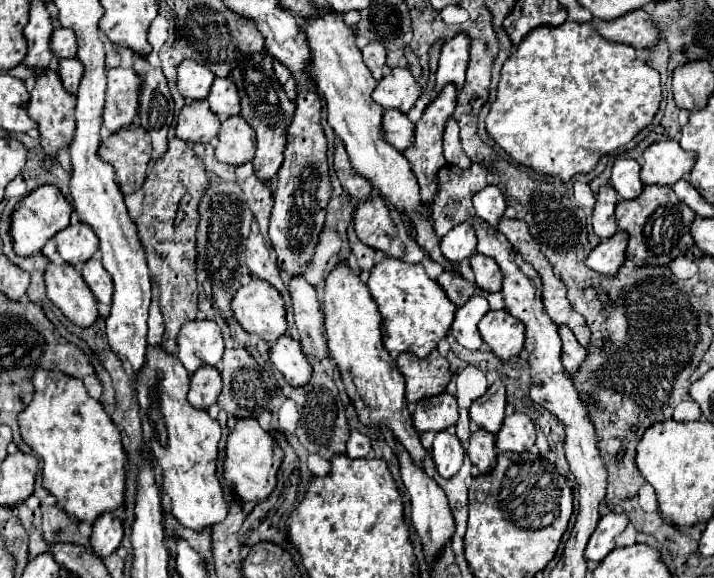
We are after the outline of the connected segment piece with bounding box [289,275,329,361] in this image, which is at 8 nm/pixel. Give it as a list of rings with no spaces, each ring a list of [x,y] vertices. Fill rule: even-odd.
[[[301,275],[289,279],[289,293],[295,309],[295,323],[301,333],[301,345],[307,355],[317,357],[319,361],[329,357],[327,339],[323,333],[323,309],[317,299],[315,287],[311,287]]]

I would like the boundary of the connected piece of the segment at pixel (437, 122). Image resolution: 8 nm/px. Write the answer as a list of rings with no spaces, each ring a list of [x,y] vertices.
[[[453,83],[443,87],[443,91],[427,105],[421,119],[417,121],[415,145],[409,147],[407,151],[403,151],[403,155],[407,155],[407,161],[411,161],[411,165],[413,165],[413,173],[417,177],[417,181],[419,181],[421,199],[423,199],[425,205],[431,205],[431,197],[437,193],[437,171],[447,163],[445,157],[443,157],[443,129],[445,129],[447,119],[453,115],[457,95],[459,95],[459,89]]]

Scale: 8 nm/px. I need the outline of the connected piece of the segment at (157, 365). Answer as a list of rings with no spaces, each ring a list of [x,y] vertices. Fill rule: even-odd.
[[[153,347],[147,353],[145,367],[137,373],[139,379],[145,379],[153,389],[157,381],[157,371],[163,373],[159,381],[159,409],[165,419],[165,427],[169,433],[167,447],[161,447],[157,441],[151,443],[151,449],[157,457],[157,463],[163,473],[163,489],[173,501],[175,519],[193,531],[203,531],[215,523],[221,523],[227,517],[229,505],[225,501],[223,485],[217,477],[217,455],[219,455],[219,439],[221,425],[211,419],[207,411],[193,409],[187,401],[189,391],[189,373],[181,365],[181,361],[173,355],[167,355],[163,347]]]

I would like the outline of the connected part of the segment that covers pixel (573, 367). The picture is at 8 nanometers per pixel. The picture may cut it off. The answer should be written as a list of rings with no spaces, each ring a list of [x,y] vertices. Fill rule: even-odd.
[[[559,327],[559,335],[563,339],[563,353],[561,353],[561,359],[563,359],[563,367],[569,375],[575,375],[581,367],[581,363],[585,361],[587,357],[587,349],[579,345],[579,341],[575,339],[573,331],[567,329],[567,327]]]

